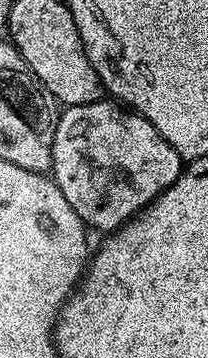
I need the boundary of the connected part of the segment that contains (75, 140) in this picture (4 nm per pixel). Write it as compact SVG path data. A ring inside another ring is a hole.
M101 100L67 107L56 125L50 177L62 196L66 196L70 208L74 208L74 212L78 212L81 220L93 231L120 229L128 219L136 217L158 195L164 193L166 187L174 184L181 169L180 153L141 114L115 101Z

